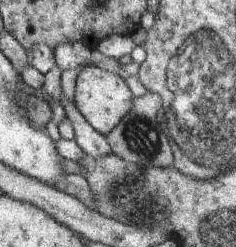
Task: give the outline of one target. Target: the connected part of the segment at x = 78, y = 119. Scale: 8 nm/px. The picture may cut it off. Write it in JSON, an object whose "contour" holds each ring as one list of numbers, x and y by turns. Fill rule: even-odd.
{"contour":[[63,92,58,96,58,99,66,111,67,118,70,119,70,124,75,131,75,141,82,151,98,160,101,160,102,156,107,156,111,153,105,136,85,120,85,117,77,110,75,102,70,102]]}

